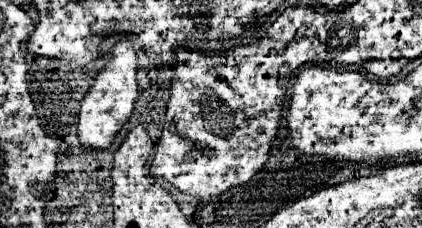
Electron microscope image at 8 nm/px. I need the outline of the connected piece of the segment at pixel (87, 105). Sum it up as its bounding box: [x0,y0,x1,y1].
[77,42,139,150]

